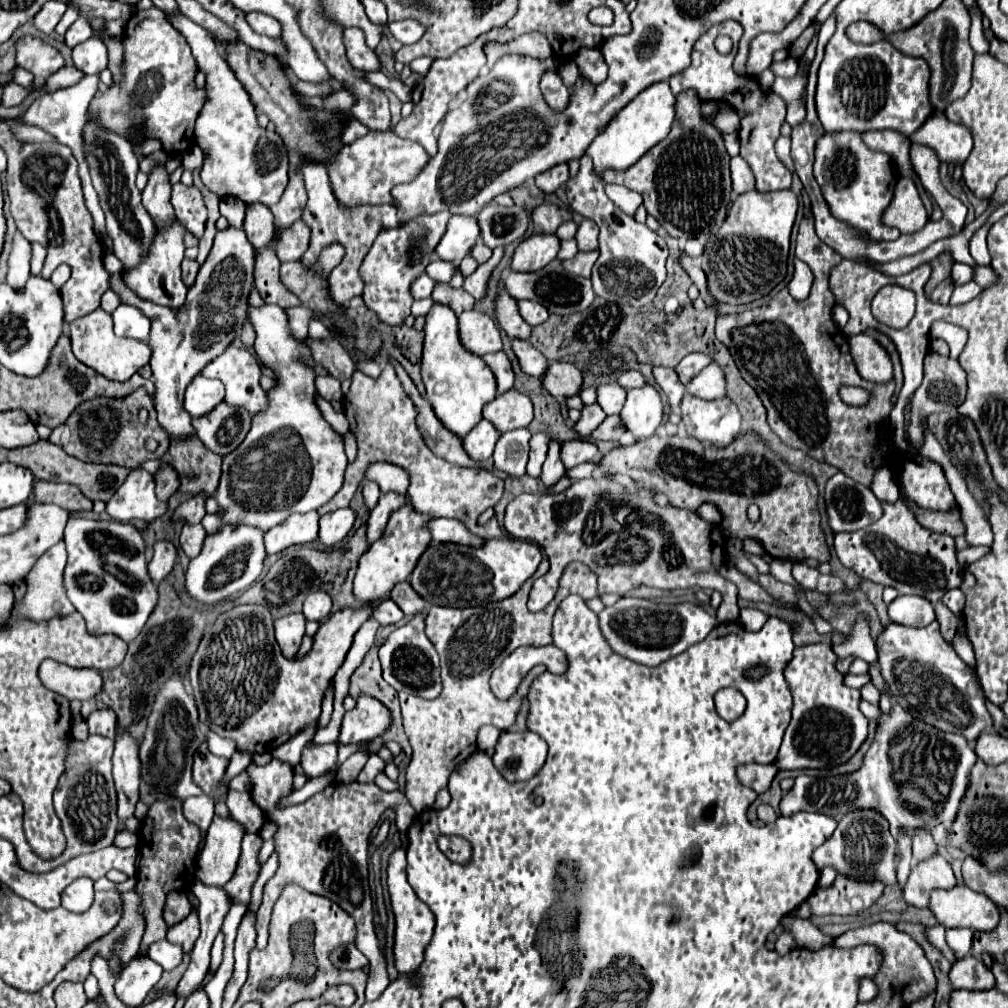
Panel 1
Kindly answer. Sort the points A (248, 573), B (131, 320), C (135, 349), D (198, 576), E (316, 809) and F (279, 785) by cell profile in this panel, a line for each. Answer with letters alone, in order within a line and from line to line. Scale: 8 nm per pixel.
A D
B
C
E F

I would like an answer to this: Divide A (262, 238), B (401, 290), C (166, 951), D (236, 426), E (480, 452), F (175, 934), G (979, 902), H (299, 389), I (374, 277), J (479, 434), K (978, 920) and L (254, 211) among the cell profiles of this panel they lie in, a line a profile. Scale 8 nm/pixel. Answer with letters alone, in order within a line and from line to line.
A L
B I
C
D
E J
F
G K
H

